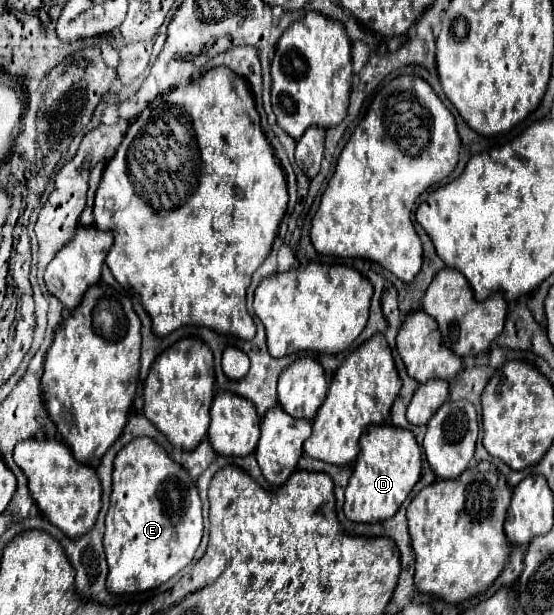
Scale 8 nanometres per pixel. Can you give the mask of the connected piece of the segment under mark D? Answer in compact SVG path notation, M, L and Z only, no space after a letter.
M373 425L361 435L361 453L357 455L353 475L345 489L347 519L359 523L377 523L393 517L409 497L421 477L421 449L411 431L393 425Z

